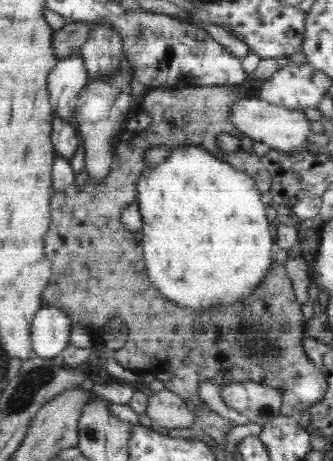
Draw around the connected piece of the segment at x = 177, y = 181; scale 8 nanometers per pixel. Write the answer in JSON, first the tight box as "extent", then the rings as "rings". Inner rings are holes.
{"extent":[135,145,276,309],"rings":[[[193,145],[174,147],[166,161],[144,166],[144,173],[137,179],[135,202],[142,216],[143,256],[150,283],[170,303],[186,309],[206,309],[254,292],[269,274],[276,248],[260,195],[254,178]]]}

